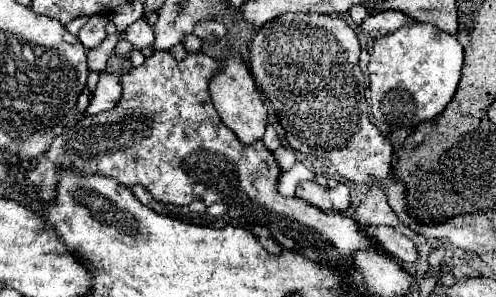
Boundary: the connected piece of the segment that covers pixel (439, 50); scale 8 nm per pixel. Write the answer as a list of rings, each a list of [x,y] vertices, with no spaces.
[[[409,22],[397,32],[377,38],[369,60],[371,112],[375,120],[391,128],[407,128],[407,126],[417,126],[419,122],[425,120],[433,120],[451,102],[461,78],[461,68],[463,68],[463,46],[457,42],[455,36],[439,30],[433,24]]]

